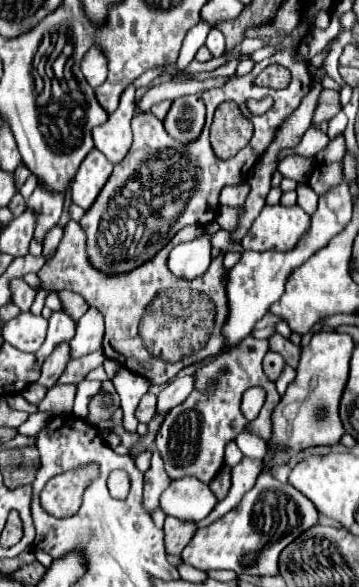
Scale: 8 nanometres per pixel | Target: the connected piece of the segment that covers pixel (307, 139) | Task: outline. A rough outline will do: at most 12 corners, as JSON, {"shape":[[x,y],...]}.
{"shape":[[317,128],[303,134],[299,146],[281,152],[313,157],[327,146],[329,138]]}

